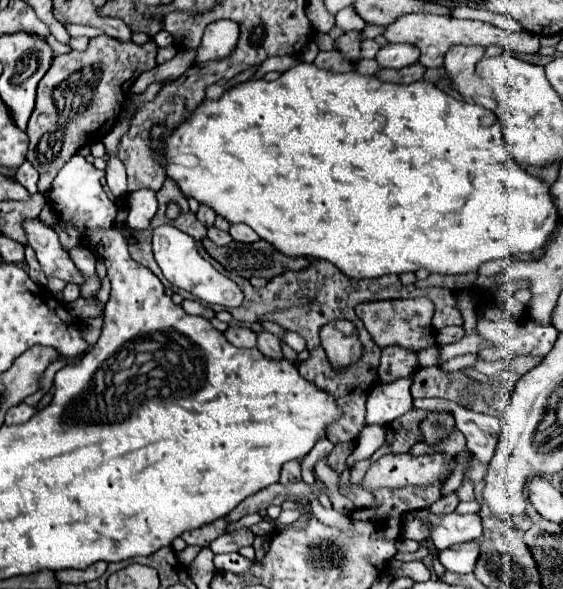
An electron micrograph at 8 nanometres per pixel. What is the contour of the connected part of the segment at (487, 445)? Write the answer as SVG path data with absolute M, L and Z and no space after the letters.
M450 400L448 404L444 404L444 408L454 412L456 426L466 438L466 448L474 456L478 456L478 460L490 462L500 440L500 420L496 416L466 410L460 404Z

